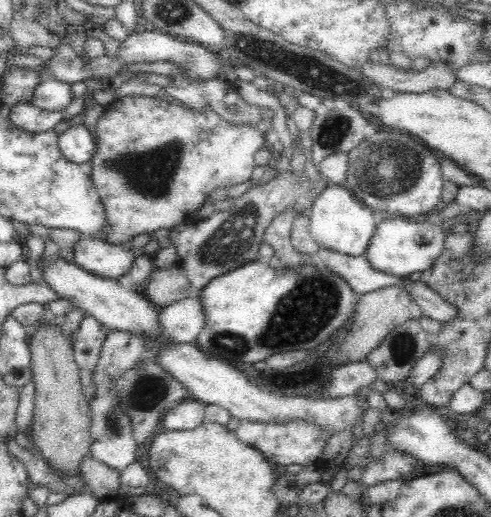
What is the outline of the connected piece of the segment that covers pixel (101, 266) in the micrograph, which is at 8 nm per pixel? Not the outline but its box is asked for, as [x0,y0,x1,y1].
[71,238,135,278]

